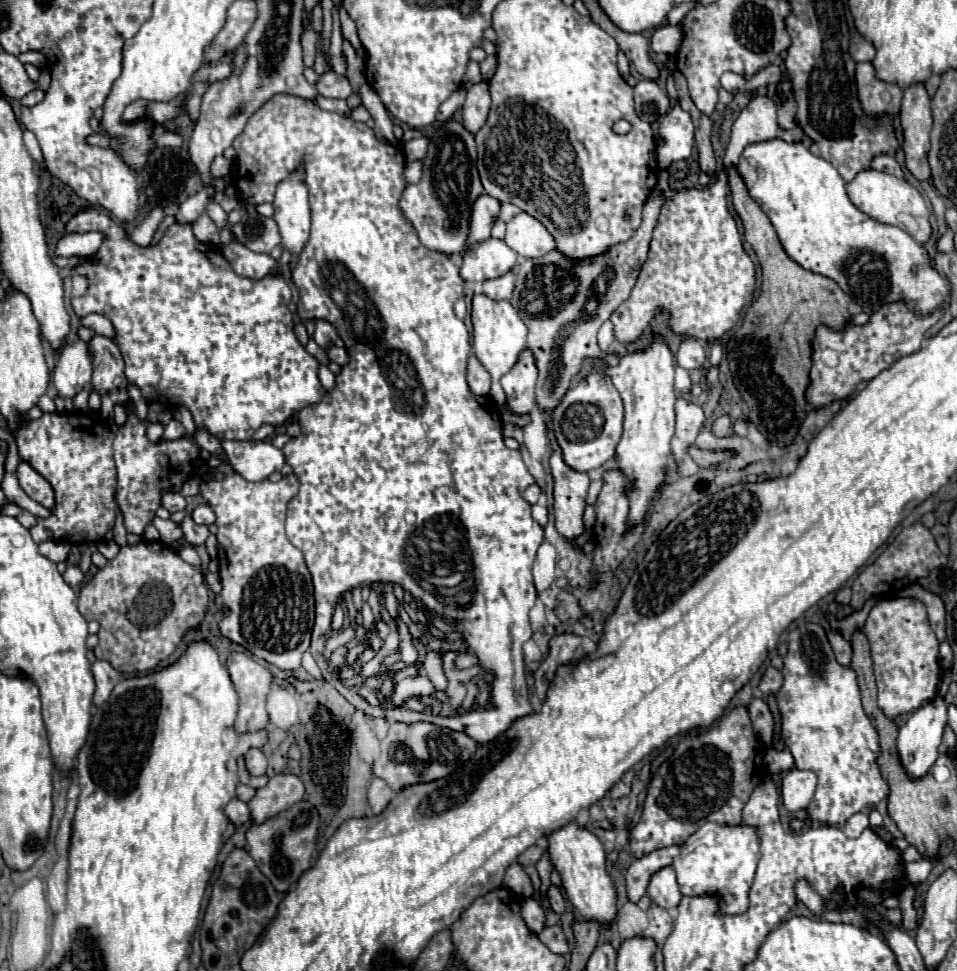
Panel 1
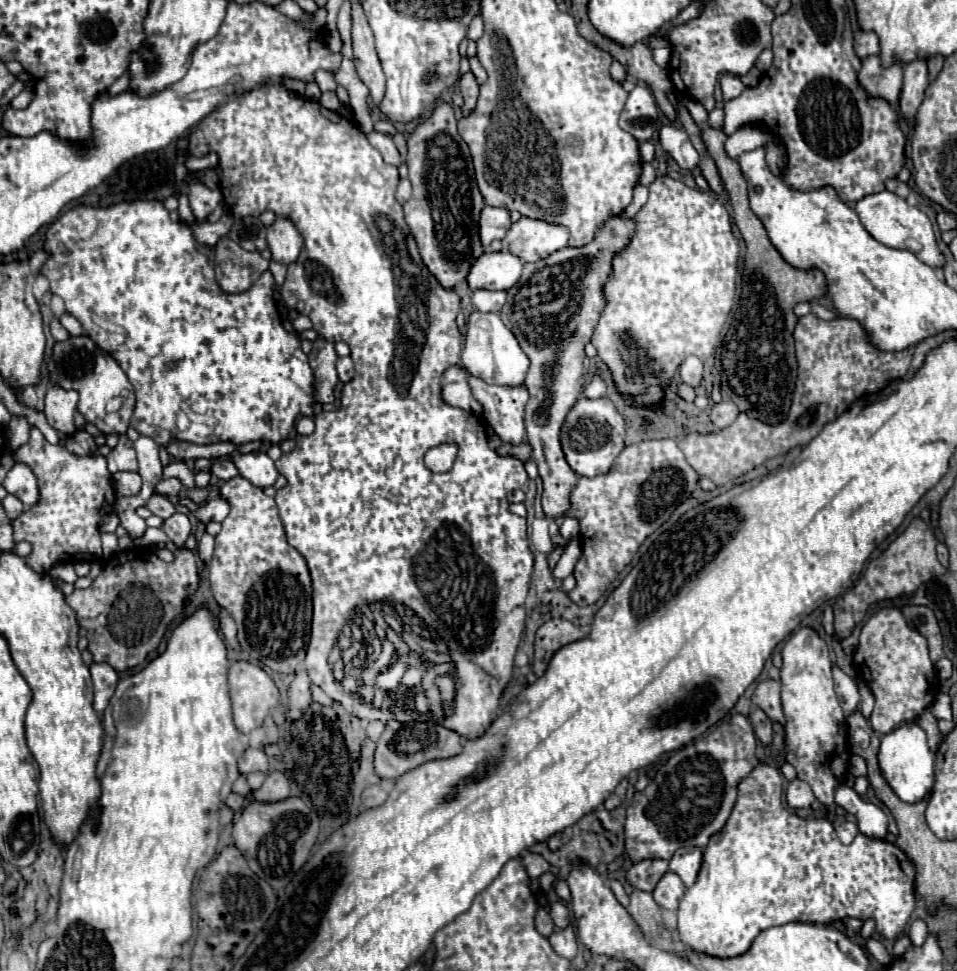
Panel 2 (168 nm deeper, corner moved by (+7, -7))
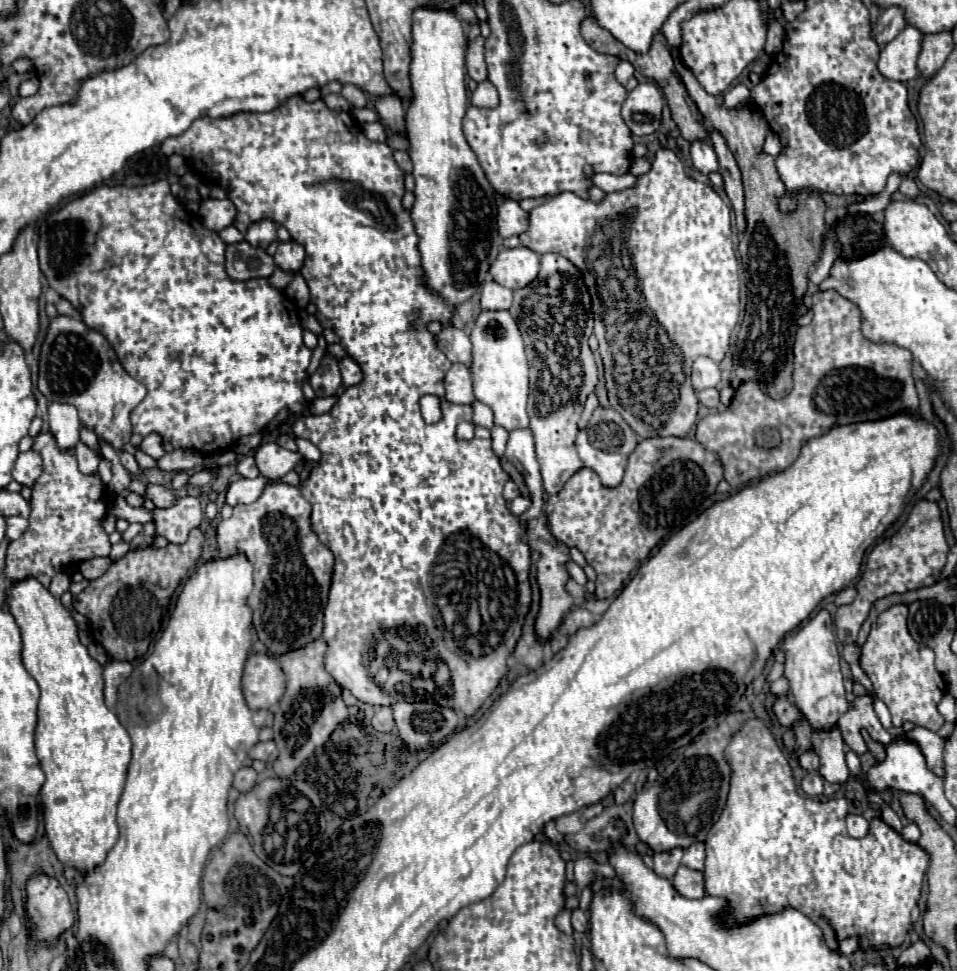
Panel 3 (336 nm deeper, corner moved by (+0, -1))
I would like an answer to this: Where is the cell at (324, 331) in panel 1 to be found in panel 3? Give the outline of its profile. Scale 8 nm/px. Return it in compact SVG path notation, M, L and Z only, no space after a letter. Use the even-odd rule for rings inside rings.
M324 352L316 374L310 378L310 384L316 392L316 398L336 394L336 388L342 384L342 378L338 370L338 360L330 352Z

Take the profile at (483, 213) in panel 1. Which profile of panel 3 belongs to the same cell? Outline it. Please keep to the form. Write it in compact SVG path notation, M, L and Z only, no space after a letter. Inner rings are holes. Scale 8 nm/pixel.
M504 200L498 206L496 224L498 224L498 234L502 238L514 236L514 234L522 234L528 228L528 214L518 206L518 202Z

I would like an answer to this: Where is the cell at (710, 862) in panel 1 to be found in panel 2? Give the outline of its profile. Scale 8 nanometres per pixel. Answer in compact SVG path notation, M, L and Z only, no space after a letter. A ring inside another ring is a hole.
M681 848L681 852L675 852L675 856L671 858L669 870L675 872L683 880L683 884L689 888L697 878L701 860L703 860L701 848Z

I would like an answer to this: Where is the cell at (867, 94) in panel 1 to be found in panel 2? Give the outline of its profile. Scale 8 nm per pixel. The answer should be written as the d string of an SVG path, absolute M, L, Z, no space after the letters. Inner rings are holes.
M867 56L859 72L859 82L871 96L881 96L895 104L903 86L903 64L895 62L889 68L883 68L881 56Z

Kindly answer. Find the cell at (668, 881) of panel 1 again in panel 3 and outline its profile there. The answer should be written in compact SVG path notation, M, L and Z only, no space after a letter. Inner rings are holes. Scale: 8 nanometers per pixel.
M680 866L678 872L672 878L674 888L678 890L678 894L682 894L684 898L702 898L704 892L704 876L698 870Z

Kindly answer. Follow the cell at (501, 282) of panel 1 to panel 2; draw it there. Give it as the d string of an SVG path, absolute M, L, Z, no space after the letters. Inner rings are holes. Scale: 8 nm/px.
M475 290L473 292L473 306L479 312L499 312L505 304L505 292L491 292L491 290Z

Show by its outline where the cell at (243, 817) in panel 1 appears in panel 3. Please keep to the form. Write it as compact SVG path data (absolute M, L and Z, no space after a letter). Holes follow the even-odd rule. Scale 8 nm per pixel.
M242 768L242 770L238 770L236 776L234 776L234 788L236 788L238 792L248 792L248 790L254 788L256 778L258 778L258 774L254 772L254 768Z

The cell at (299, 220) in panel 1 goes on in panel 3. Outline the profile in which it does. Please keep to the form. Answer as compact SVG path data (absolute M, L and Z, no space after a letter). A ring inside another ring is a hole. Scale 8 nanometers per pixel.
M290 240L290 242L280 242L280 244L278 244L278 250L276 250L276 254L274 254L276 266L280 266L280 268L284 268L284 270L292 270L292 272L300 270L304 258L306 258L304 248L302 248L298 242L294 242L294 240Z

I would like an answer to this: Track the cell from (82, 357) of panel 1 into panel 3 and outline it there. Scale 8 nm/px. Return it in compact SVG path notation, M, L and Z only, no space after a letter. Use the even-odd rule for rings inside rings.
M52 402L50 410L48 410L50 418L50 432L56 438L58 448L72 448L78 444L80 440L80 418L78 418L78 410L72 404L58 404Z

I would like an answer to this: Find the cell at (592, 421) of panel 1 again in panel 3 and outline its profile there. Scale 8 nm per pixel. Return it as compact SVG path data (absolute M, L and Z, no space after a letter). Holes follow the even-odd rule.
M602 406L594 410L594 414L588 420L588 426L582 428L576 438L576 450L584 466L594 470L604 486L616 486L622 480L626 460L636 448L636 444L638 444L636 432L628 426L628 422L624 422L624 418L614 408L602 408Z

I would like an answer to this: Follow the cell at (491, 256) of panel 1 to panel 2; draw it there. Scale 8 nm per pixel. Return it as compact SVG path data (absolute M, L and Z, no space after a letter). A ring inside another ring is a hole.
M485 252L469 272L469 288L509 290L521 278L523 262L511 252Z

